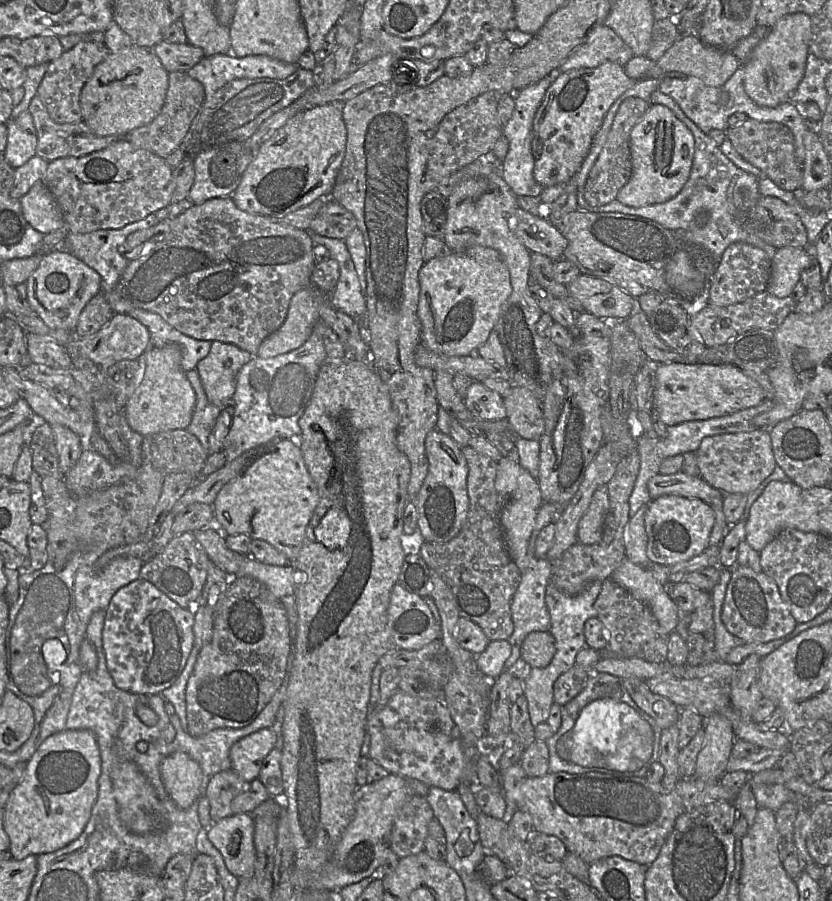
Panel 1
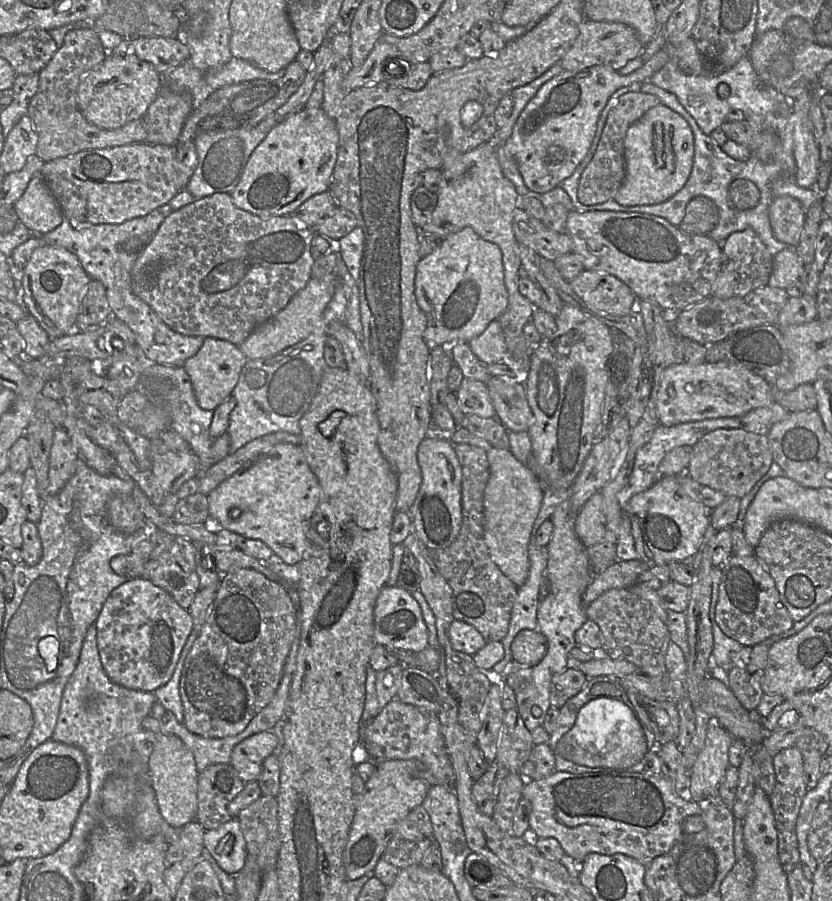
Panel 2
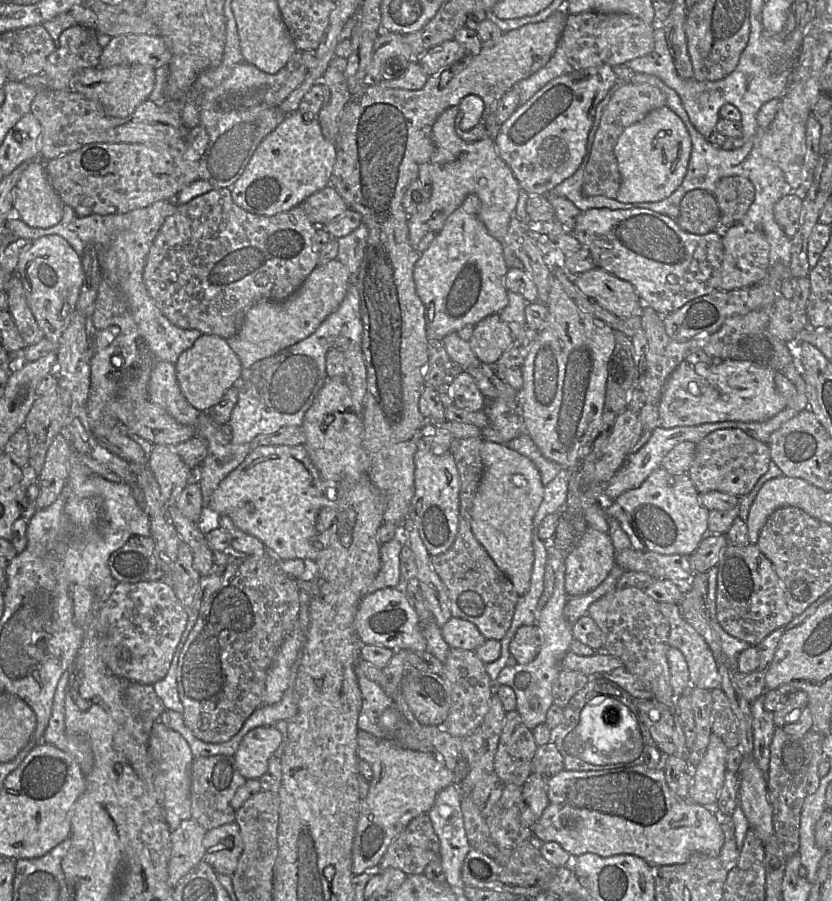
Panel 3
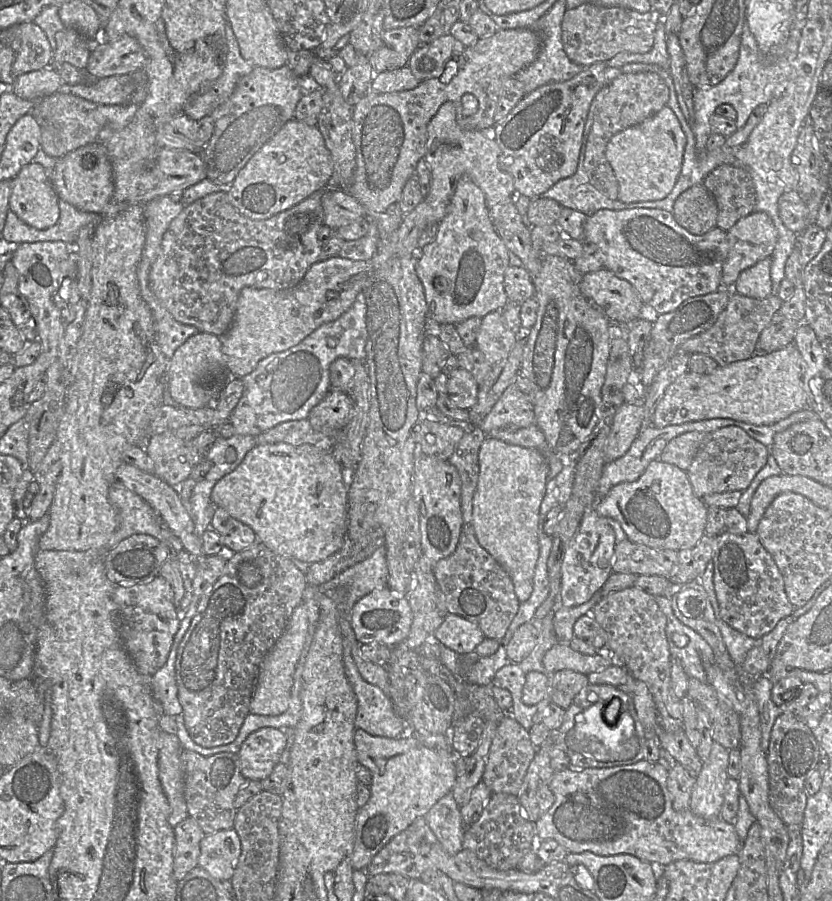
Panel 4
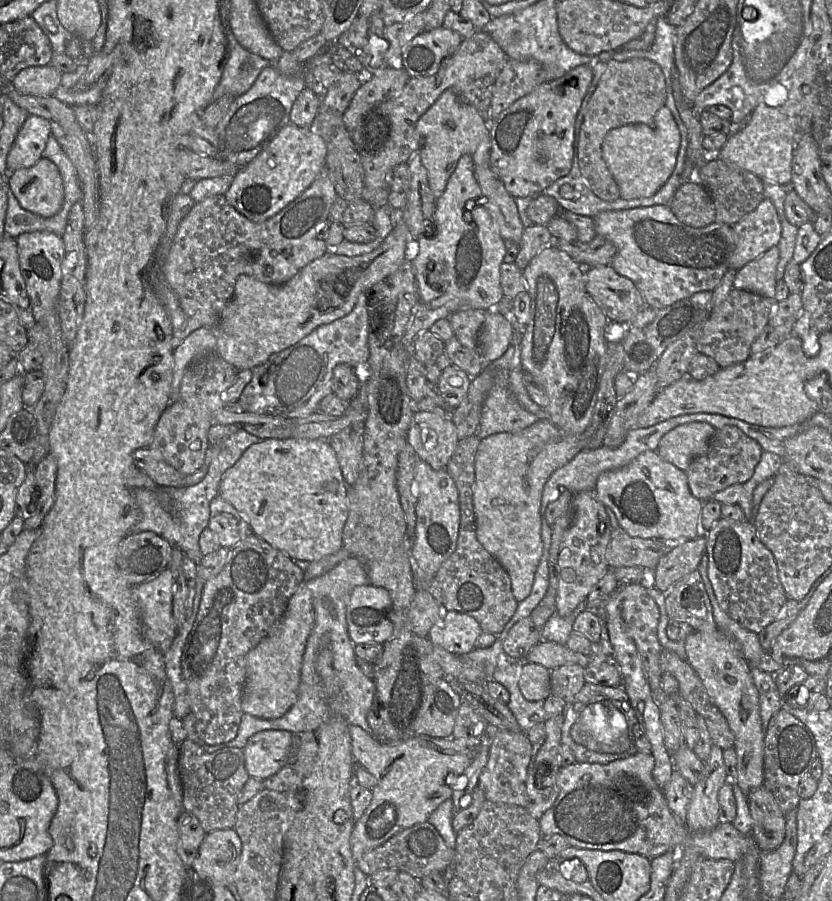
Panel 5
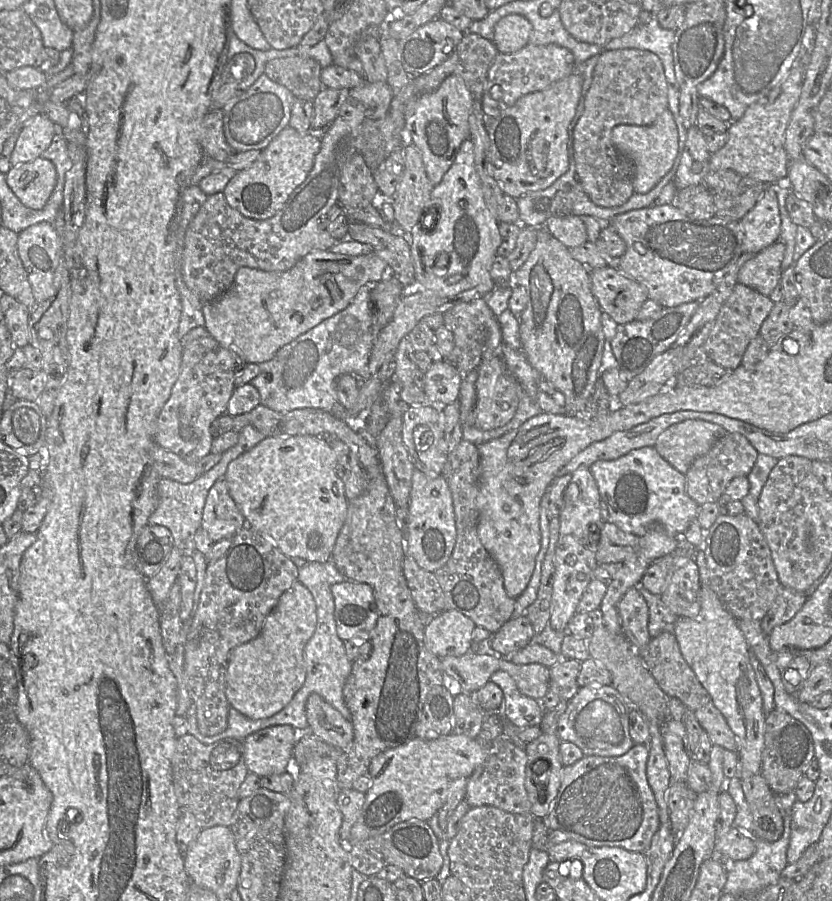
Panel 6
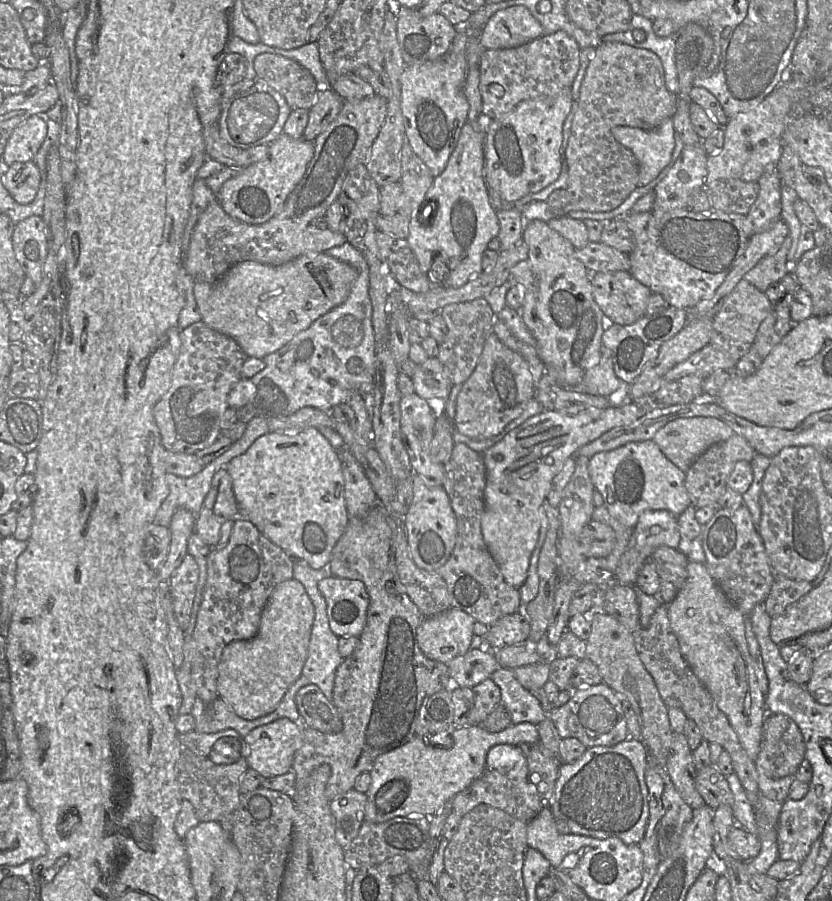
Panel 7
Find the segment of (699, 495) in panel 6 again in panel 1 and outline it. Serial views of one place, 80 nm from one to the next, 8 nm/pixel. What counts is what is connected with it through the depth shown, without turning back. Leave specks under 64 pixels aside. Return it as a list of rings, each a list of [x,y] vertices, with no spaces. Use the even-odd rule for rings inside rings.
[[[767,429],[705,437],[696,450],[696,457],[700,477],[724,495],[749,494],[773,472],[777,465]]]

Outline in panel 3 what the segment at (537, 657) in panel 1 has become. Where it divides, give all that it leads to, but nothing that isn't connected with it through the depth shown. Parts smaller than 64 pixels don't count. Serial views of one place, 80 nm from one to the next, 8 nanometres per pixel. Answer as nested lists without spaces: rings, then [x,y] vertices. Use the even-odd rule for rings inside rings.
[[[537,624],[521,626],[509,645],[510,655],[519,664],[532,662],[541,650],[543,634]]]

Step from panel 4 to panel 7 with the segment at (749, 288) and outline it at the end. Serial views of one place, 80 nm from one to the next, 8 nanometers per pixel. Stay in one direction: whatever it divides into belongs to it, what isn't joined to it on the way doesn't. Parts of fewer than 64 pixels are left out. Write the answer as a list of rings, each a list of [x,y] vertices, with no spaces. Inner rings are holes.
[[[787,235],[777,250],[760,259],[744,274],[743,279],[764,293],[772,283],[779,282],[790,271],[787,259],[790,246],[791,238]]]

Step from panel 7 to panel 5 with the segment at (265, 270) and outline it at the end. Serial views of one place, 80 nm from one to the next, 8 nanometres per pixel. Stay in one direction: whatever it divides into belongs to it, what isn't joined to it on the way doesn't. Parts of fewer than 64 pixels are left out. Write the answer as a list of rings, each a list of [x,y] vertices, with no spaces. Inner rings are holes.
[[[398,221],[373,251],[354,257],[327,251],[283,284],[264,283],[241,274],[236,280],[232,299],[213,327],[217,338],[216,353],[238,371],[260,366],[273,353],[296,344],[320,325],[350,313],[361,293],[395,272],[407,260],[412,239],[407,225]]]

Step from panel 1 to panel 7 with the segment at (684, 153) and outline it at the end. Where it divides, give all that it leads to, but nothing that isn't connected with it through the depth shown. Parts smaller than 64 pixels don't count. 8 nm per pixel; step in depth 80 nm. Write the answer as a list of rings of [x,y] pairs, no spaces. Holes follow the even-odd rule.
[[[673,117],[664,119],[651,130],[616,126],[612,135],[636,157],[639,164],[638,186],[650,183],[659,175],[669,164],[675,147]]]

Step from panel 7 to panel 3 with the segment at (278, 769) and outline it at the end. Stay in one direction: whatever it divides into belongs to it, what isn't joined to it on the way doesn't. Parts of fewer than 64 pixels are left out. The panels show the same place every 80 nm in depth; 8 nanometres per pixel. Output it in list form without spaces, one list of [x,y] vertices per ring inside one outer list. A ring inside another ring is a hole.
[[[275,726],[257,727],[249,731],[241,740],[233,756],[240,774],[246,779],[259,779],[268,769],[268,761],[278,750],[282,735]]]

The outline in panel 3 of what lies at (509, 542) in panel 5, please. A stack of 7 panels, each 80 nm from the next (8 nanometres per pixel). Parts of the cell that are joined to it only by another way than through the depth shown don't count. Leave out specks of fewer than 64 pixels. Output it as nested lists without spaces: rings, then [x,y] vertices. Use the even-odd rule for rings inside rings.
[[[484,441],[480,446],[483,475],[471,509],[471,528],[477,541],[485,548],[497,567],[510,579],[516,593],[525,595],[530,588],[534,565],[532,532],[534,518],[543,501],[545,486],[535,464],[505,444]]]

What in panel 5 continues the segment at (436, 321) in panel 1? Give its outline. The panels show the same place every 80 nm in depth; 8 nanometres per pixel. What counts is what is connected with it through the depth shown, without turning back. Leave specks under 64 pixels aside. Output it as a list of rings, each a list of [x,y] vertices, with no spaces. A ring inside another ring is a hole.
[[[464,154],[450,175],[443,194],[436,199],[433,234],[412,239],[407,250],[420,301],[431,308],[445,306],[452,313],[465,309],[492,310],[504,297],[500,267],[505,253],[504,240],[483,205],[472,156]]]

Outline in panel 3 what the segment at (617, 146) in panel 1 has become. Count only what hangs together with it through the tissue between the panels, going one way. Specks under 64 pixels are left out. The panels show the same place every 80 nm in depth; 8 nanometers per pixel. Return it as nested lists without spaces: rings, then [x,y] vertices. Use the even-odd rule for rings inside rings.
[[[622,83],[606,105],[592,143],[589,161],[586,165],[582,193],[585,196],[605,196],[615,199],[621,185],[621,175],[614,154],[614,147],[623,131],[642,120],[649,112],[666,105],[664,93],[647,83]]]

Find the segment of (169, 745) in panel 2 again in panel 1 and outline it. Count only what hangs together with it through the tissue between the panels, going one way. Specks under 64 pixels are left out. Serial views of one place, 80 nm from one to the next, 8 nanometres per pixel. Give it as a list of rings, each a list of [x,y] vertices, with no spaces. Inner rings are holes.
[[[183,752],[166,756],[159,766],[164,788],[180,809],[190,807],[202,793],[202,771],[199,764]]]

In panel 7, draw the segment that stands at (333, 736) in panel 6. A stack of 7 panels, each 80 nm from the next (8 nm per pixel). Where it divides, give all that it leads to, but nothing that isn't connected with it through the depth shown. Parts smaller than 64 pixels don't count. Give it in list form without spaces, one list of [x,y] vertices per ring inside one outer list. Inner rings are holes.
[[[308,684],[298,690],[295,703],[306,725],[323,733],[338,733],[343,728],[340,714],[318,686]]]

